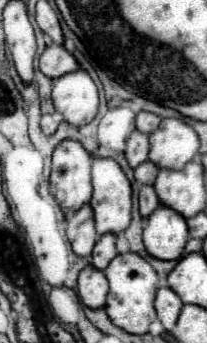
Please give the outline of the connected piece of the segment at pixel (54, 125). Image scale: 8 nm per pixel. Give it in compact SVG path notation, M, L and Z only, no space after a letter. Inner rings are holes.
M60 113L42 115L42 119L40 119L40 127L42 127L42 131L44 131L46 135L52 135L52 133L58 129L60 121L62 121L62 115L60 115Z

